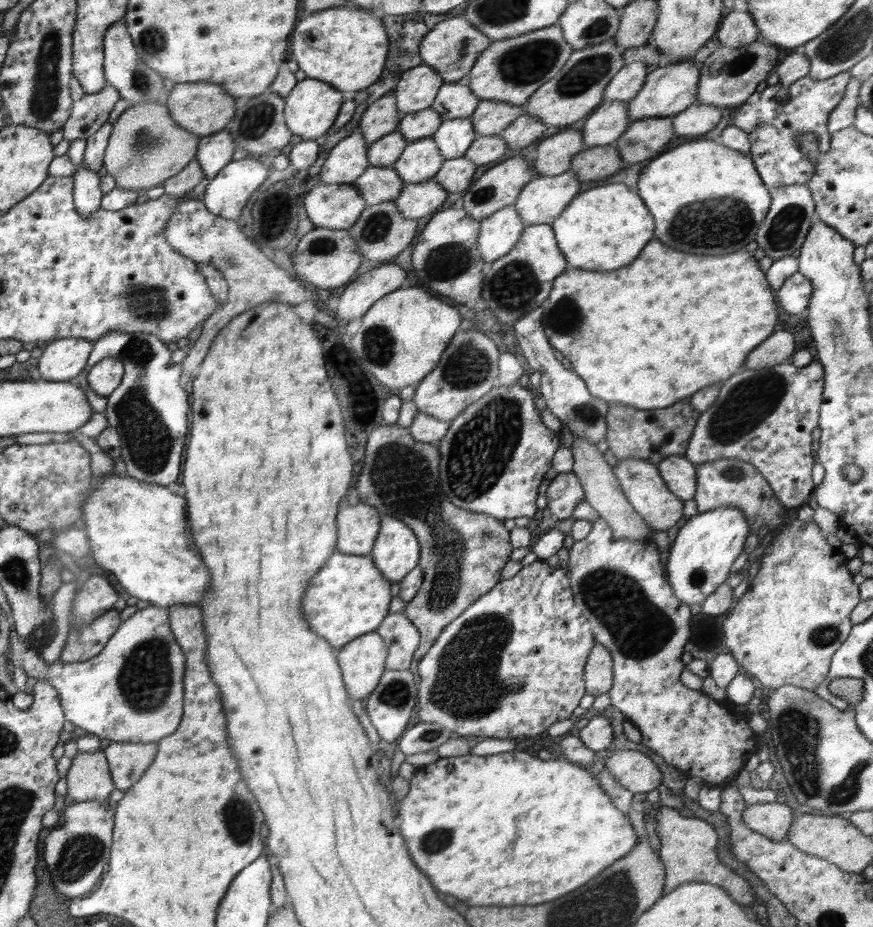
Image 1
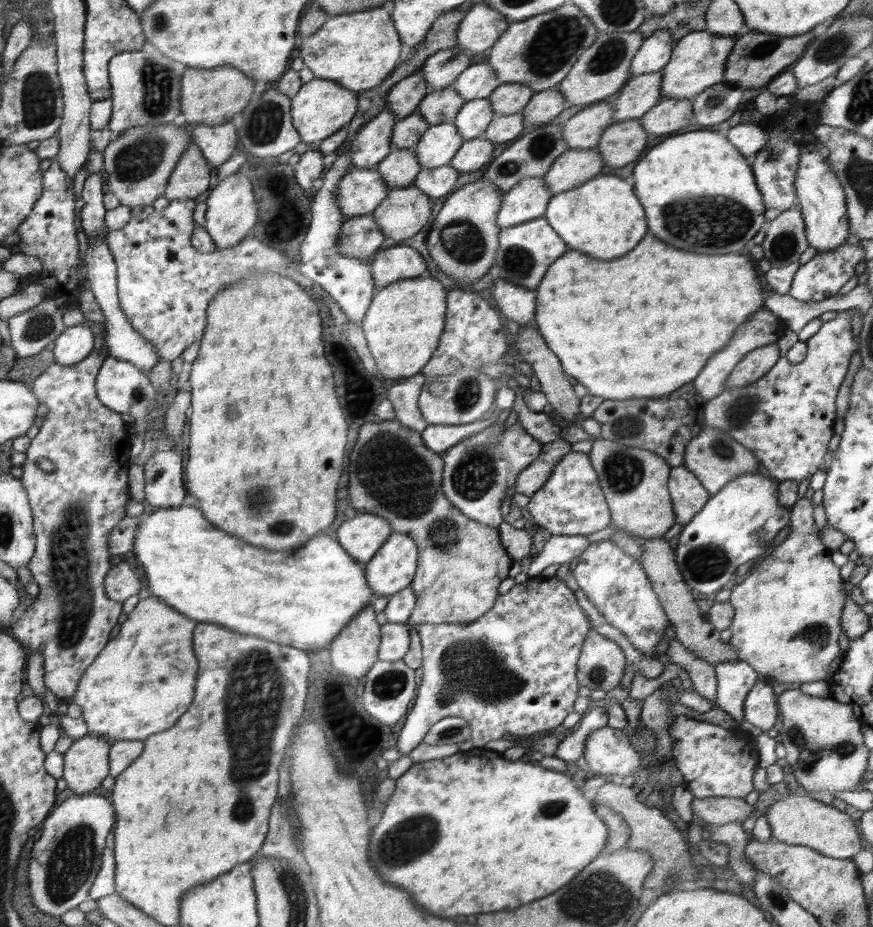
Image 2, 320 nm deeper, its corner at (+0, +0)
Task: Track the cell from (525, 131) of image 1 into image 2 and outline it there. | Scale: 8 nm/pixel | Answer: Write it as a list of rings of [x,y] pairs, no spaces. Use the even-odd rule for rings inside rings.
[[[556,87],[533,94],[531,100],[526,104],[523,111],[524,126],[540,126],[550,123],[563,110],[568,108],[564,96],[558,92]]]

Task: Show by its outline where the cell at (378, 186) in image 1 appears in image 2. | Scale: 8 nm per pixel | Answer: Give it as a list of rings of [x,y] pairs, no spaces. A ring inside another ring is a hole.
[[[414,148],[392,149],[392,154],[382,159],[375,169],[384,178],[389,190],[412,186],[422,170]]]

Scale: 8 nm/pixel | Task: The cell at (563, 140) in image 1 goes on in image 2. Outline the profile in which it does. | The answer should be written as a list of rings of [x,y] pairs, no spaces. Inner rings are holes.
[[[604,101],[584,107],[563,123],[563,139],[569,149],[595,148],[602,133],[611,125],[614,104]]]

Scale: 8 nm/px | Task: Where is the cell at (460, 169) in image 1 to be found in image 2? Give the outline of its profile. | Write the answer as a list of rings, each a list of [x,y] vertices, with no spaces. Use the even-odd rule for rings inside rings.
[[[483,136],[470,139],[463,141],[449,164],[459,174],[474,174],[479,169],[483,170],[494,159],[498,150],[491,140]]]

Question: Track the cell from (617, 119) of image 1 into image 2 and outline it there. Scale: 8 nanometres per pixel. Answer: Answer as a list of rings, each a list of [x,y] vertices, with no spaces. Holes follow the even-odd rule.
[[[660,71],[632,77],[622,87],[614,103],[612,123],[640,119],[660,101],[662,74]]]

